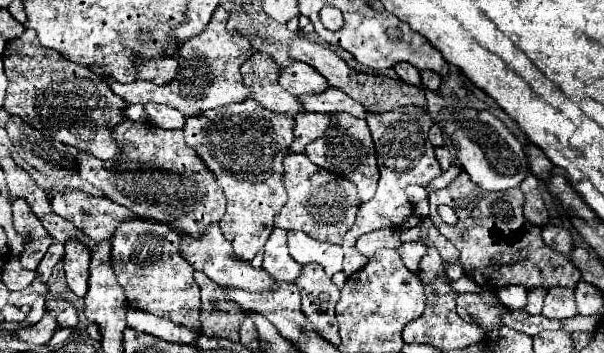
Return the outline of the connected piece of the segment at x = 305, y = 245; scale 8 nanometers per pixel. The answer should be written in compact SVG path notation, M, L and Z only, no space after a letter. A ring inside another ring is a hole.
M289 231L287 233L289 253L299 263L319 263L323 265L325 273L331 277L339 273L343 267L343 249L341 245L333 243L319 243L305 235L303 231Z

